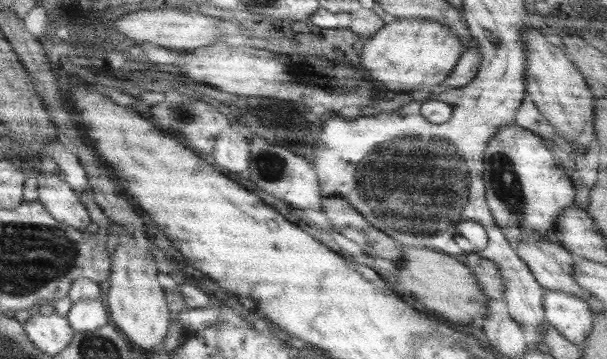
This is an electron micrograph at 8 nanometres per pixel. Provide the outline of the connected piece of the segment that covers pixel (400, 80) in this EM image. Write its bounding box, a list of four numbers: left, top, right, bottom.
[360,19,481,92]

